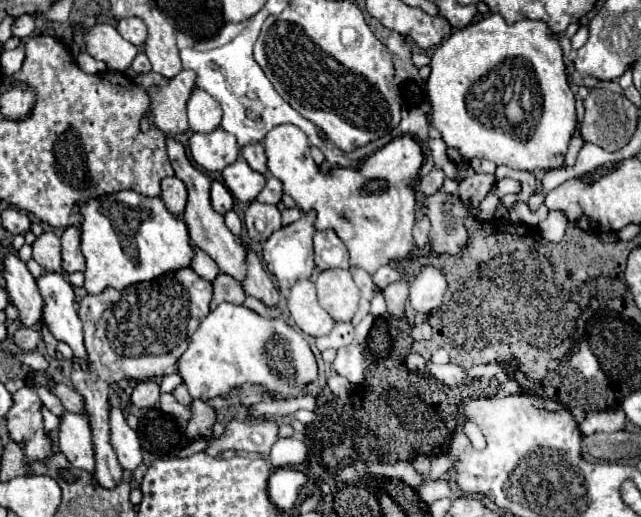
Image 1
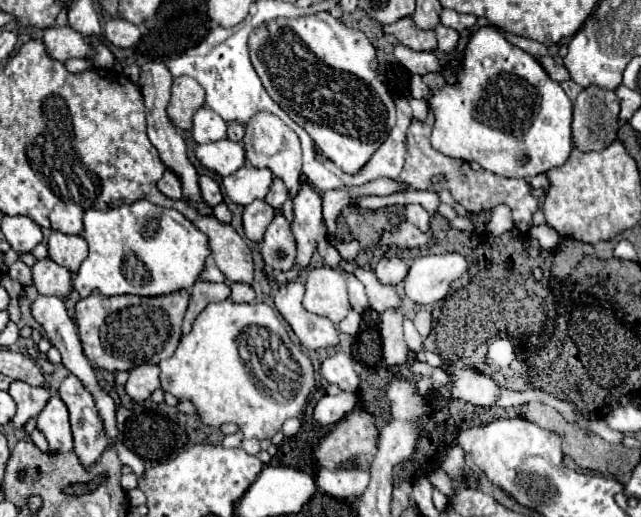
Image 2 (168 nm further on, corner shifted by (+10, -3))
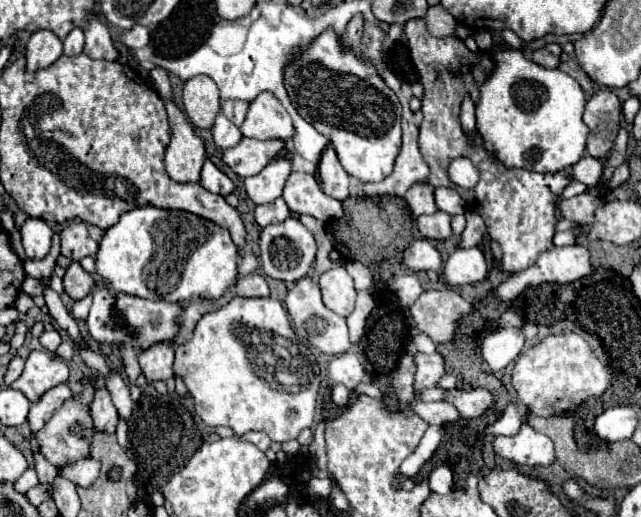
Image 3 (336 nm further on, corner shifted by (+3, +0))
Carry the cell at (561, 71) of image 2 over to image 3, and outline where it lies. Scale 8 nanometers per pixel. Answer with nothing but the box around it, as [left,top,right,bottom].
[531,48,559,68]

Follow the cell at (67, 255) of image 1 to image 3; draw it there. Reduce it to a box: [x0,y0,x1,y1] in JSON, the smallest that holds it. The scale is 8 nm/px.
[61,222,97,262]

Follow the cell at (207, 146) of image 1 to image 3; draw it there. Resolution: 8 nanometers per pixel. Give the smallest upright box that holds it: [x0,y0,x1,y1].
[223,138,285,178]

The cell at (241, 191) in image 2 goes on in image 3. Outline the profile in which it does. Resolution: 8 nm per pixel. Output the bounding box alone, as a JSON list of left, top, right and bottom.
[245,160,291,204]

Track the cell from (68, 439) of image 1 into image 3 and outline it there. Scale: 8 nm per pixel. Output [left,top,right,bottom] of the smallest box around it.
[29,384,71,432]

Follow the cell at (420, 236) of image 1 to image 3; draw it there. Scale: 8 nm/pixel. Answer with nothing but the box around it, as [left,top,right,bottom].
[405,182,437,216]

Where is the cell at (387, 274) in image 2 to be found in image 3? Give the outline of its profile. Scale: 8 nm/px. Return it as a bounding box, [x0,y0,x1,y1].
[403,238,441,270]

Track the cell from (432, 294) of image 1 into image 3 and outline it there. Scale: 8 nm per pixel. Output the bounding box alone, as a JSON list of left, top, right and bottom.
[441,248,487,286]

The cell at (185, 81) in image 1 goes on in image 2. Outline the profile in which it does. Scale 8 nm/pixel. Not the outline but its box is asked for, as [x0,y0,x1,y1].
[166,77,204,129]

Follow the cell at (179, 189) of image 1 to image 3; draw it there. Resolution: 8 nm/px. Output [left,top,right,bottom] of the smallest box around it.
[164,101,205,182]

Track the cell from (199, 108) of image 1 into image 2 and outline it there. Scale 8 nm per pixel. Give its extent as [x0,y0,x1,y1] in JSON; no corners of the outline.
[192,107,226,143]

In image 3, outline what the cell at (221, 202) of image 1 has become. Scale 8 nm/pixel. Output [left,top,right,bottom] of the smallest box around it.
[199,160,235,196]

